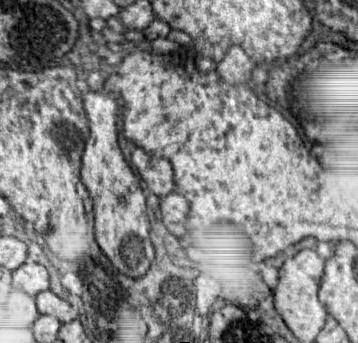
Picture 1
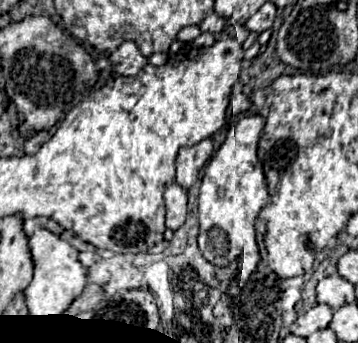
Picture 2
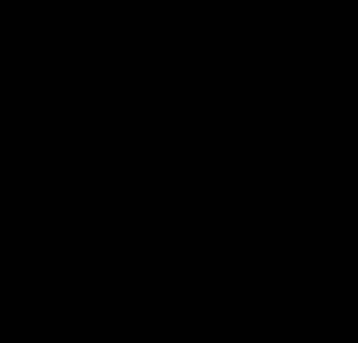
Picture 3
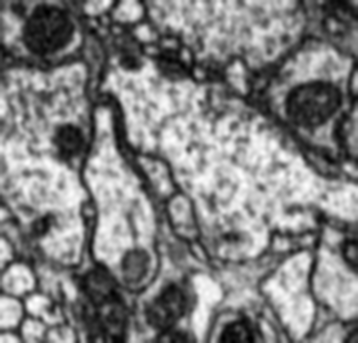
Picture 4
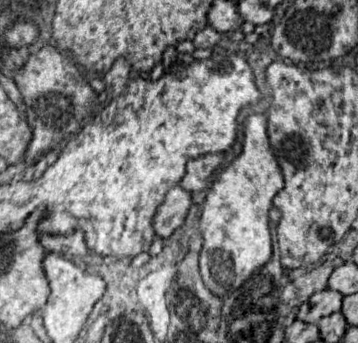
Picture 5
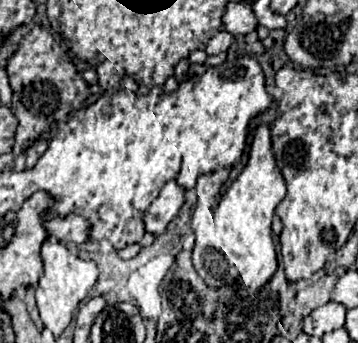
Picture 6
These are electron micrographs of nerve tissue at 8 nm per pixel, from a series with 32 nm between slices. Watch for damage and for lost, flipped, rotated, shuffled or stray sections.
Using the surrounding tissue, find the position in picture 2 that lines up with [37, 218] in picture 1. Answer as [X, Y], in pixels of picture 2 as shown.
[321, 234]

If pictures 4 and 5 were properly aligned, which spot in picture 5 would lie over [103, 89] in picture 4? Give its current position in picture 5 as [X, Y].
[253, 94]

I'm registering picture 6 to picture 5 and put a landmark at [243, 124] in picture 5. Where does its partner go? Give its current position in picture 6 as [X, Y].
[250, 132]

